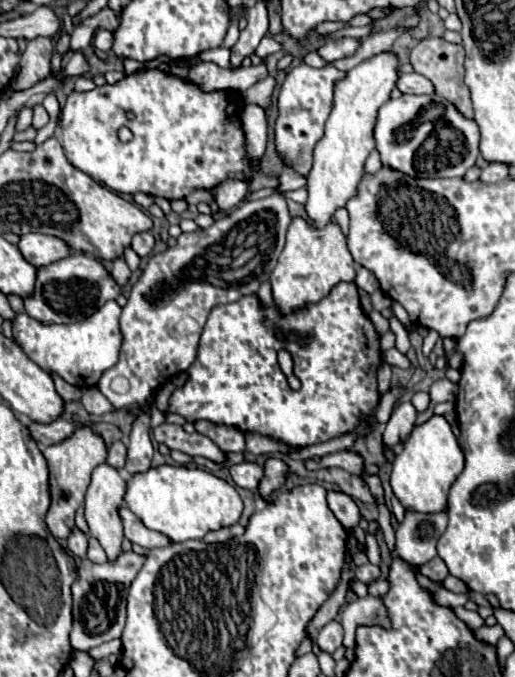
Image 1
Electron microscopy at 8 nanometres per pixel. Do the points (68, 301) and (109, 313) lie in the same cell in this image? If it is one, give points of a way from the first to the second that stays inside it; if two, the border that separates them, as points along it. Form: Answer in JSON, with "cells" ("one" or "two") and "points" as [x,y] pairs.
{"cells":"two","points":[[33,318],[35,321],[44,324],[68,325],[80,323],[87,319],[87,317],[91,317],[107,301],[115,300]]}

